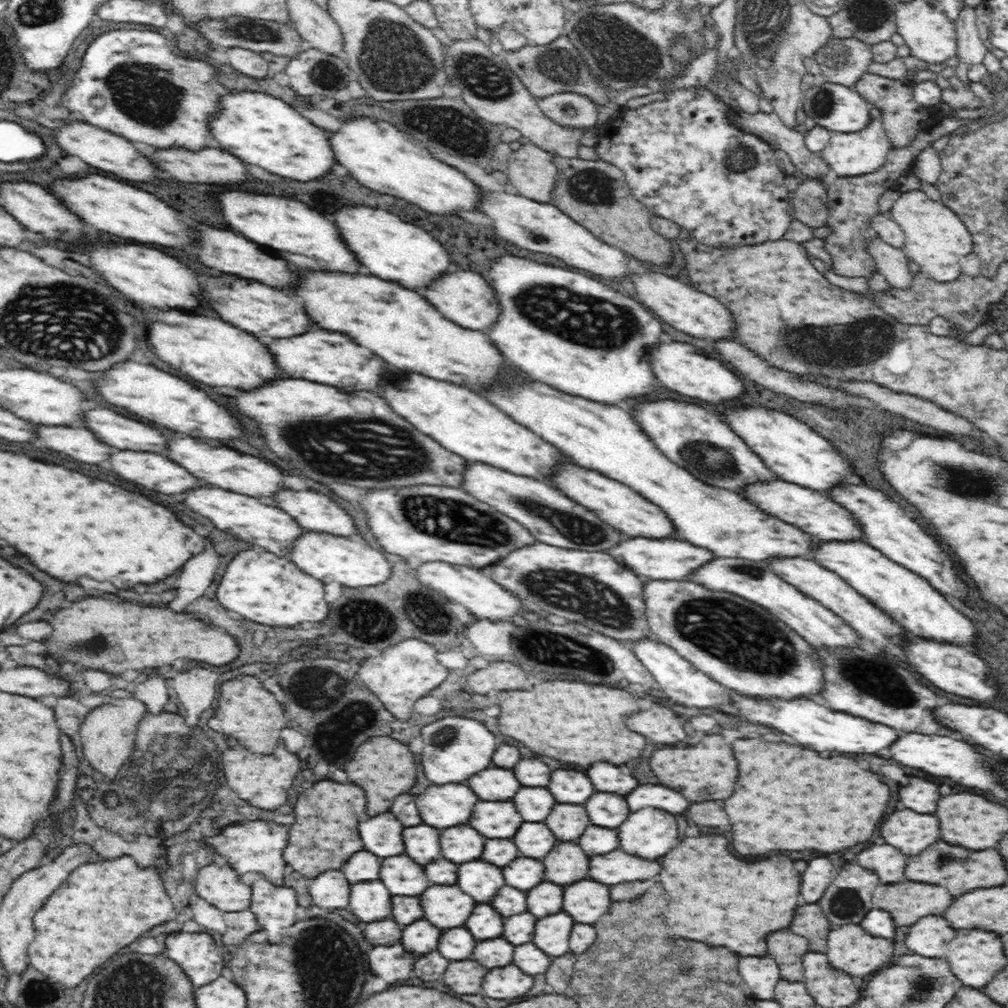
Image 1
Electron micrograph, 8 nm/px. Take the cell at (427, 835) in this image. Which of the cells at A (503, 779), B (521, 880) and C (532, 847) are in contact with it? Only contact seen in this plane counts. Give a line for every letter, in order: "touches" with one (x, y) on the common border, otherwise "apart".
A: apart
B: apart
C: apart

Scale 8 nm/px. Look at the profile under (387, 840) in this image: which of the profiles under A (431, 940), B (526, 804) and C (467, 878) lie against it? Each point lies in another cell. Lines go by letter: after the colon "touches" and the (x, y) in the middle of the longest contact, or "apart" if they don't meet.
A: apart
B: apart
C: apart

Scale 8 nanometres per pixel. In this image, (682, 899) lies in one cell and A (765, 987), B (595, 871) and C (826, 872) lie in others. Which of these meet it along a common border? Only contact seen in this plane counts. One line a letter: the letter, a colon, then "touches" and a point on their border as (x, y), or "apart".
A: touches (752, 956)
B: touches (660, 866)
C: touches (800, 888)

